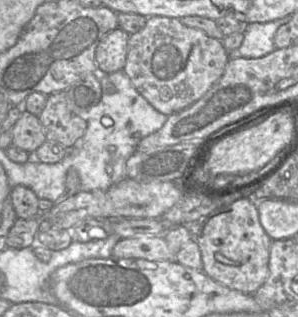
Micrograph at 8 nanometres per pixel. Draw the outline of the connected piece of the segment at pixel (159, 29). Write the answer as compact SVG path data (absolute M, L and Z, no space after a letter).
M152 16L140 31L129 36L122 71L139 94L156 110L169 116L199 100L221 78L228 60L222 40L187 27L178 18Z

